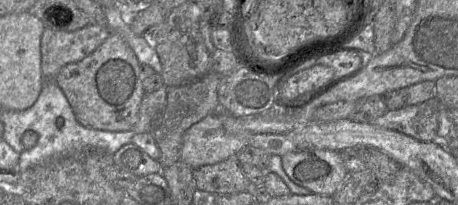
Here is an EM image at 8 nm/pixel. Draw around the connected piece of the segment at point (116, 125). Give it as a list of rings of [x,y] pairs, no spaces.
[[[110,33],[105,41],[84,59],[65,65],[55,82],[65,94],[77,121],[84,127],[120,132],[132,130],[138,121],[140,104],[145,94],[141,81],[141,64],[131,47],[117,33]]]

